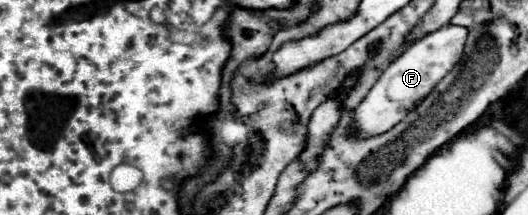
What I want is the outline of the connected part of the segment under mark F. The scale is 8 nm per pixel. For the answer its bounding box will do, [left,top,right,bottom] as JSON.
[353,24,467,136]

